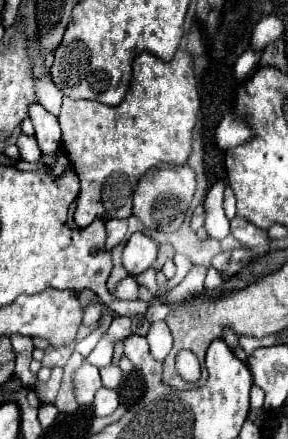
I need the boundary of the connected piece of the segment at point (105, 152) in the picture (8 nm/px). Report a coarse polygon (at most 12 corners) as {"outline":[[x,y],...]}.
{"outline":[[141,52],[117,106],[65,96],[75,224],[129,218],[133,188],[187,162],[191,58]]}

